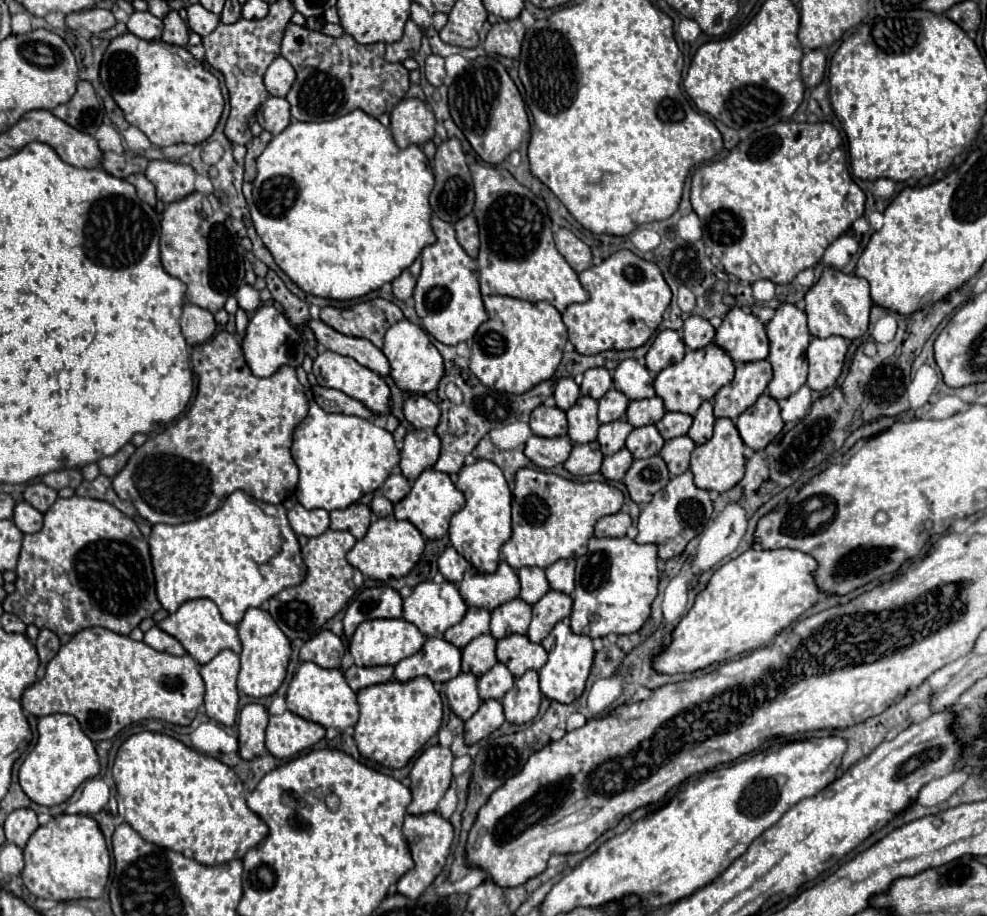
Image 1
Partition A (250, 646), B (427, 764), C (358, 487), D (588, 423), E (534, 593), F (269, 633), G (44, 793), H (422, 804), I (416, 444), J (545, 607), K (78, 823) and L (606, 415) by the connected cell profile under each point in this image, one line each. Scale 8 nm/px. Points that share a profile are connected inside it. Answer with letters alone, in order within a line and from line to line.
A F
B H
C
D
E
G
I
J
K
L

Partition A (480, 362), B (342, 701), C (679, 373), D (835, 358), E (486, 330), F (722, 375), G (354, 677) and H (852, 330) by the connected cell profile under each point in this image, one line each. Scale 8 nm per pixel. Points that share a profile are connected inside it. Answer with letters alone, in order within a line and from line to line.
A E
B
C F
D
G
H

